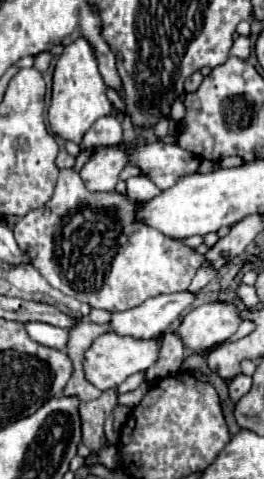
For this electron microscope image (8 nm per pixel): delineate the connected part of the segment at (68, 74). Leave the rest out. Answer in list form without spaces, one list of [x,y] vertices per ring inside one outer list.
[[[79,38],[73,44],[65,46],[63,54],[55,64],[53,94],[51,94],[51,106],[47,112],[53,134],[65,140],[73,140],[75,144],[81,144],[83,134],[95,124],[97,118],[113,114],[113,104],[107,100],[105,90],[107,86],[97,70],[97,60],[89,42],[85,38]]]

